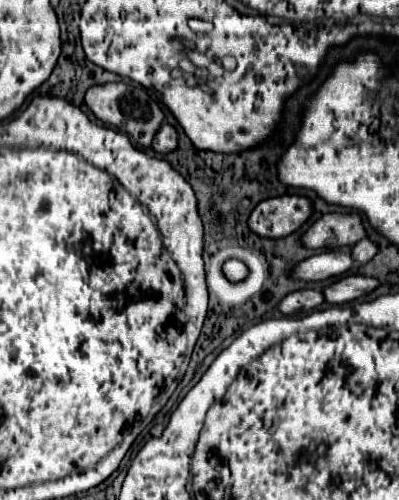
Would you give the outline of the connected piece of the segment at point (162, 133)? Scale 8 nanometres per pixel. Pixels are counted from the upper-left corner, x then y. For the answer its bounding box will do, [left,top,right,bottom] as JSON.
[151,123,177,153]

